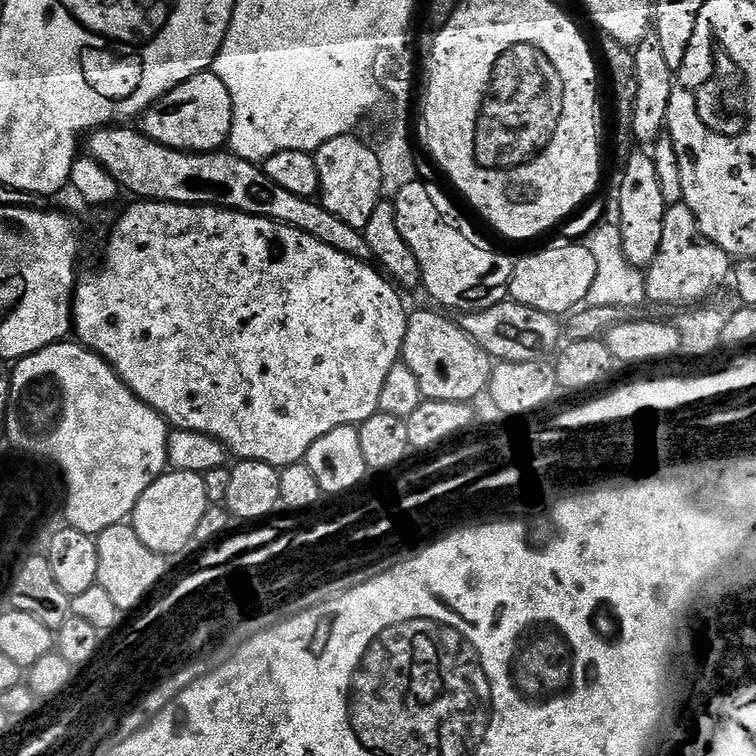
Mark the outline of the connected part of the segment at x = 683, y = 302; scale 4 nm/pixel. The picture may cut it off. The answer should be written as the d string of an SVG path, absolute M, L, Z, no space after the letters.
M682 202L668 207L662 222L662 246L658 248L652 265L646 269L645 297L656 304L684 310L699 305L699 300L718 291L727 280L729 283L733 272L733 261L718 245L710 242L706 234L702 234L692 211Z

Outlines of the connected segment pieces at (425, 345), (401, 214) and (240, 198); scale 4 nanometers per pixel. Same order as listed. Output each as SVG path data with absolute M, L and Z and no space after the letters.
M439 311L415 312L408 317L406 326L406 338L402 362L410 366L414 378L418 378L418 387L422 390L425 400L437 400L438 402L458 402L467 404L475 401L475 396L484 396L488 390L488 383L492 377L493 359L487 356L475 342L460 329L455 319L447 320Z
M417 178L396 195L394 203L398 230L402 230L402 238L406 238L410 250L414 250L414 258L418 258L418 266L422 266L423 291L428 291L441 304L441 309L453 308L456 314L481 312L509 299L508 287L512 281L513 257L508 257L504 252L495 252L488 248L486 241L475 240L470 233L463 232L464 224L456 220L456 208L452 205L451 198L438 185L423 184L423 179Z
M109 126L95 129L87 137L86 154L132 198L228 208L231 212L245 212L247 216L261 216L302 230L302 234L310 234L310 238L318 238L318 242L326 242L326 246L334 246L334 250L350 258L372 260L363 231L346 226L342 218L334 218L334 214L315 199L298 197L284 190L270 180L261 165L233 156L231 151L179 152L154 142L143 131L136 129L135 132L132 126Z

